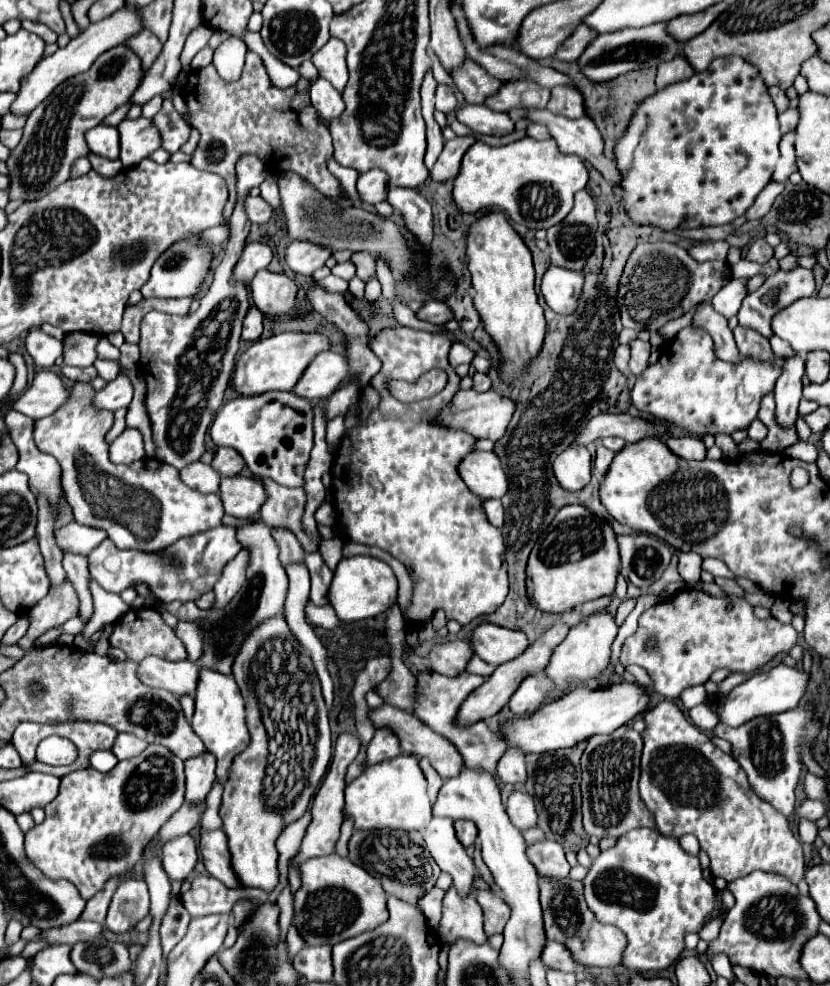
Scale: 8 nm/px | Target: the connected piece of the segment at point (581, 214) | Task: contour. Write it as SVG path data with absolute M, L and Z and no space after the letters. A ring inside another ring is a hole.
M582 190L576 194L576 200L574 200L574 208L572 212L558 224L558 226L552 226L548 228L548 234L546 234L546 242L548 242L548 248L550 248L550 262L560 266L560 268L568 268L568 270L582 270L588 256L592 254L594 250L594 234L596 234L596 204L592 200L592 196Z

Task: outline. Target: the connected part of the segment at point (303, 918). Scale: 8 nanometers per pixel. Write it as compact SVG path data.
M340 854L310 858L300 866L302 886L294 896L294 924L310 944L338 944L346 938L372 930L388 920L386 892L364 868L356 868Z

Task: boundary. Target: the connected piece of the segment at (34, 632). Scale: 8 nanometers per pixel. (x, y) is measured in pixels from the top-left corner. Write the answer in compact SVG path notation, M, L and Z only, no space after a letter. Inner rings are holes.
M64 582L58 588L50 588L48 596L36 604L36 608L30 608L26 616L30 618L30 628L26 636L18 640L18 646L24 650L30 650L34 646L34 640L46 632L48 628L60 626L66 620L74 618L78 614L78 596L70 582Z

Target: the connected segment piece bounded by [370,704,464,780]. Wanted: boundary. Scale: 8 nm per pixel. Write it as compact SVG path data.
M384 704L378 710L370 710L370 720L374 722L376 728L380 728L380 726L390 728L400 738L404 754L412 754L412 756L418 756L418 758L428 758L430 764L432 764L432 768L436 768L436 772L444 780L448 780L452 776L458 776L462 772L464 760L462 760L460 752L456 750L456 746L450 740L446 740L444 736L436 734L432 728L428 728L416 714L408 714L404 710L398 710L398 708L392 708L392 706Z

